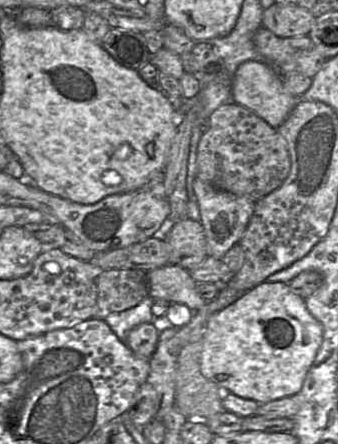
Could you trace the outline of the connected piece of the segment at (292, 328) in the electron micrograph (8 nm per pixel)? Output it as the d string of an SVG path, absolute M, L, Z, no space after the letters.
M263 282L242 293L236 302L208 320L202 339L201 372L223 391L258 404L297 396L303 388L322 340L322 324L309 312L305 299L296 294L287 283Z

